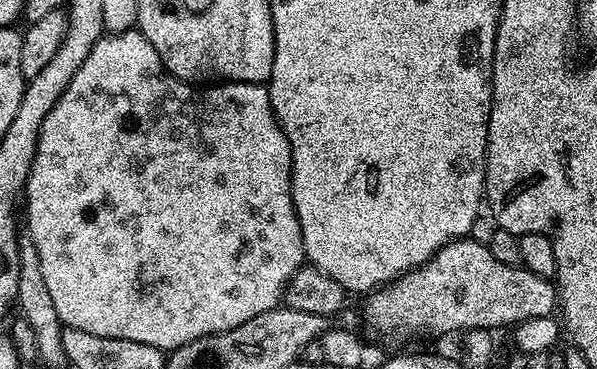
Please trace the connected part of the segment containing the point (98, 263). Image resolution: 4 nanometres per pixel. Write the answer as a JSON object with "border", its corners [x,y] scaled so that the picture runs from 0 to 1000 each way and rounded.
{"border":[[[228,76],[204,92],[178,89],[171,98],[159,119],[159,130],[152,130],[152,152],[146,152],[146,163],[139,163],[139,184],[132,184],[132,195],[126,195],[119,228],[112,228],[106,260],[99,260],[92,293],[85,293],[85,304],[79,309],[79,325],[72,325],[59,434],[52,444],[52,466],[42,501],[39,580],[49,588],[45,642],[59,661],[59,683],[65,683],[65,718],[72,726],[72,762],[79,770],[85,813],[92,824],[92,846],[99,846],[104,886],[152,900],[152,911],[166,911],[168,916],[204,916],[233,932],[253,932],[273,954],[300,946],[300,940],[320,932],[322,924],[333,921],[335,913],[347,913],[350,905],[377,902],[382,894],[394,892],[397,881],[420,867],[422,859],[434,856],[436,848],[464,835],[472,816],[479,775],[491,753],[491,743],[511,721],[514,710],[508,629],[501,618],[501,585],[494,575],[494,553],[491,550],[487,390],[474,358],[471,328],[461,314],[461,304],[454,293],[449,241],[434,222],[374,222],[369,228],[343,228],[335,238],[325,238],[318,225],[308,222],[303,211],[295,211],[291,201],[285,201],[271,179],[266,141],[260,141],[260,130],[253,130],[250,111]]]}

